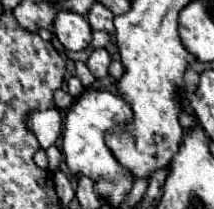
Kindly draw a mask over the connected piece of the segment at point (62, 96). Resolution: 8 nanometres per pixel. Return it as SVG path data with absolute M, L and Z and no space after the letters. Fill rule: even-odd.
M57 89L57 91L55 91L55 107L57 107L59 111L65 111L65 109L69 109L71 105L73 105L73 97L71 97L67 91Z

